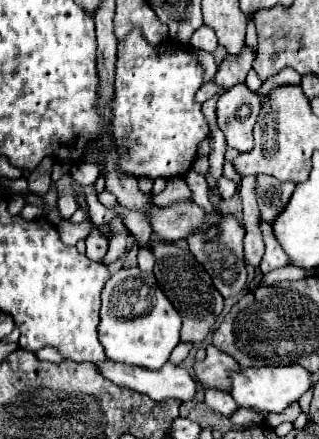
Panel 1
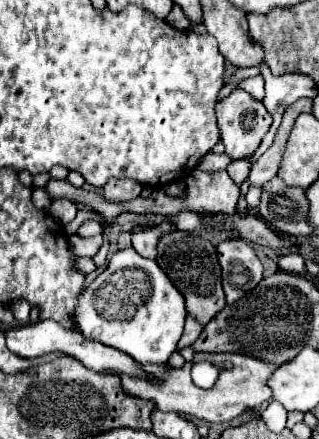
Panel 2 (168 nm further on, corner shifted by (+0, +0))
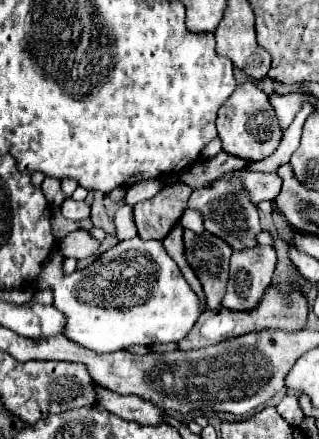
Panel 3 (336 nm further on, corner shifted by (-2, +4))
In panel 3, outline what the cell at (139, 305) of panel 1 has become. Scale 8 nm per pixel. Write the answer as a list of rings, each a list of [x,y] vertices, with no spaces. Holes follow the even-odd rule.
[[[157,239],[121,241],[85,271],[75,273],[79,275],[63,275],[61,253],[55,251],[37,283],[41,289],[53,289],[53,305],[67,319],[67,337],[97,353],[113,353],[133,345],[179,343],[199,317],[197,295]]]

